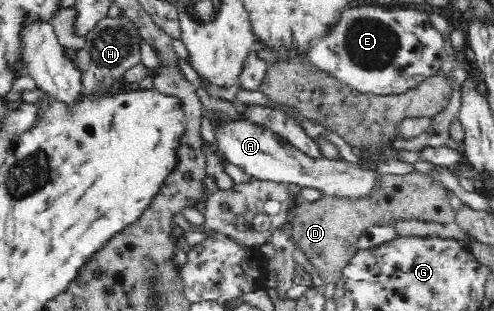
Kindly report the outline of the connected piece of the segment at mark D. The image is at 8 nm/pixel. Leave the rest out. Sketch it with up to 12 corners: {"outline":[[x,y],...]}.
{"outline":[[384,175],[369,200],[293,206],[290,238],[326,283],[368,227],[455,222],[432,175]]}

